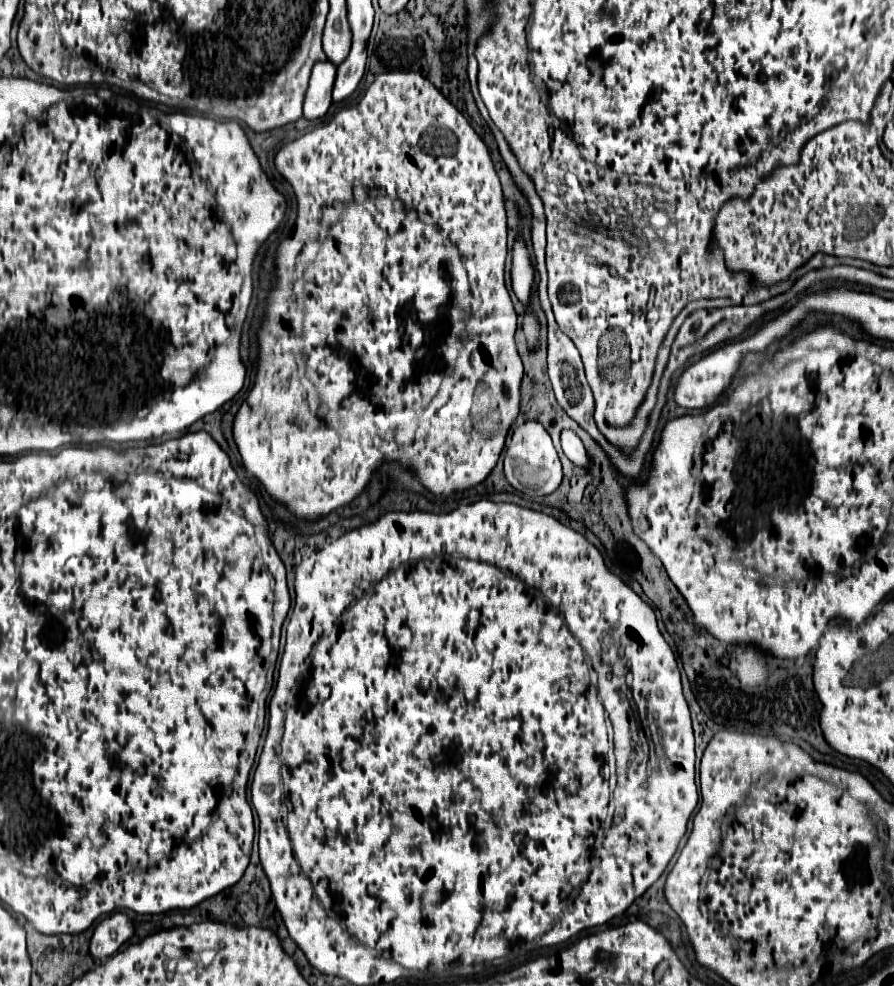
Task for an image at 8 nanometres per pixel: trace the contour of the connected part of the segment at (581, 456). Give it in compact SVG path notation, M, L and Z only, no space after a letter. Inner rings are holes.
M570 429L562 431L560 443L562 443L564 455L566 455L572 463L576 463L576 465L580 465L580 467L588 467L588 465L590 465L590 459L588 459L588 455L586 455L584 443L580 441L580 437L578 437L574 431L570 431Z

